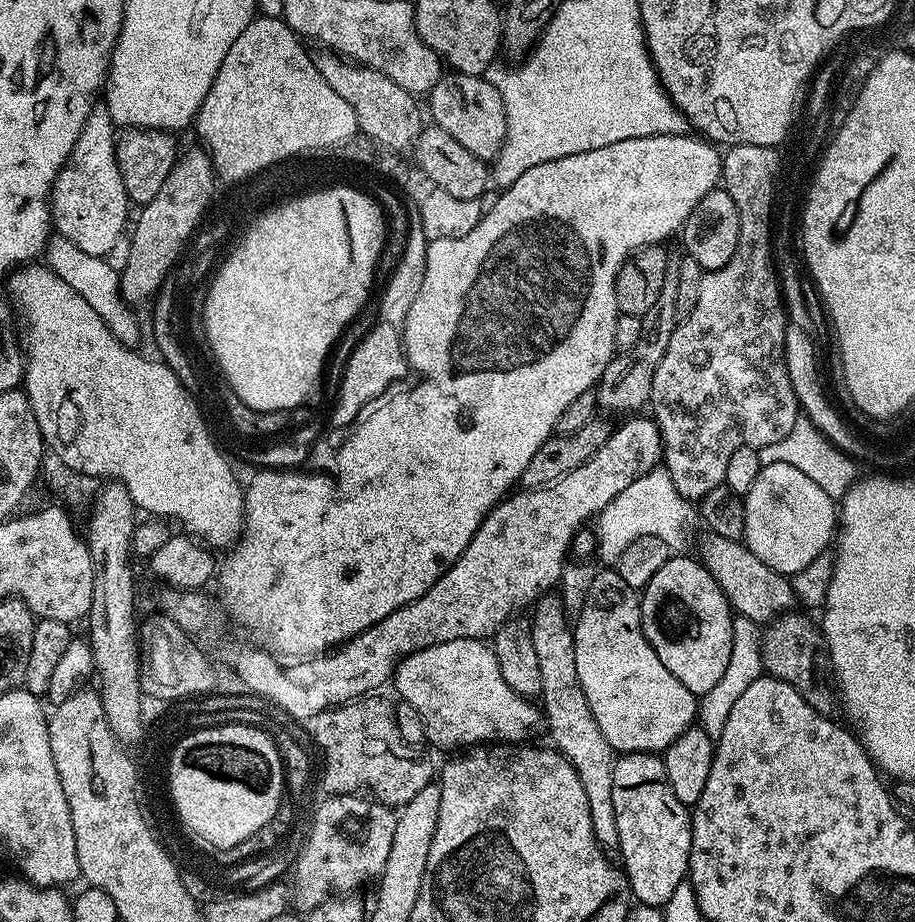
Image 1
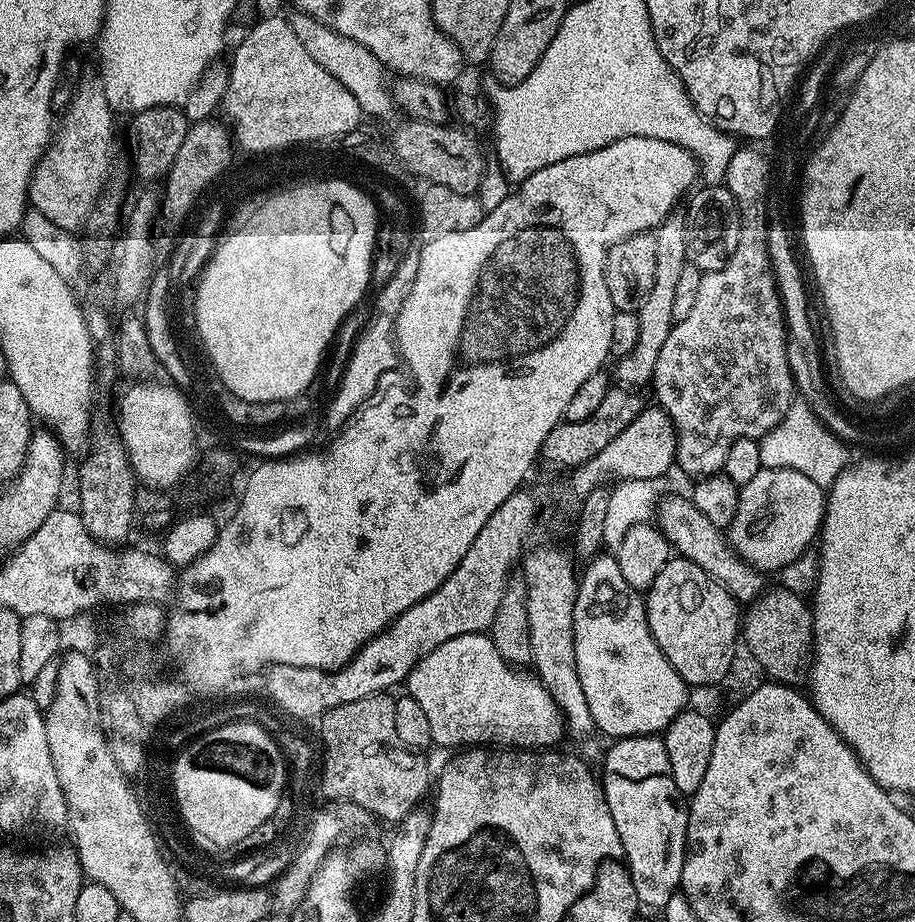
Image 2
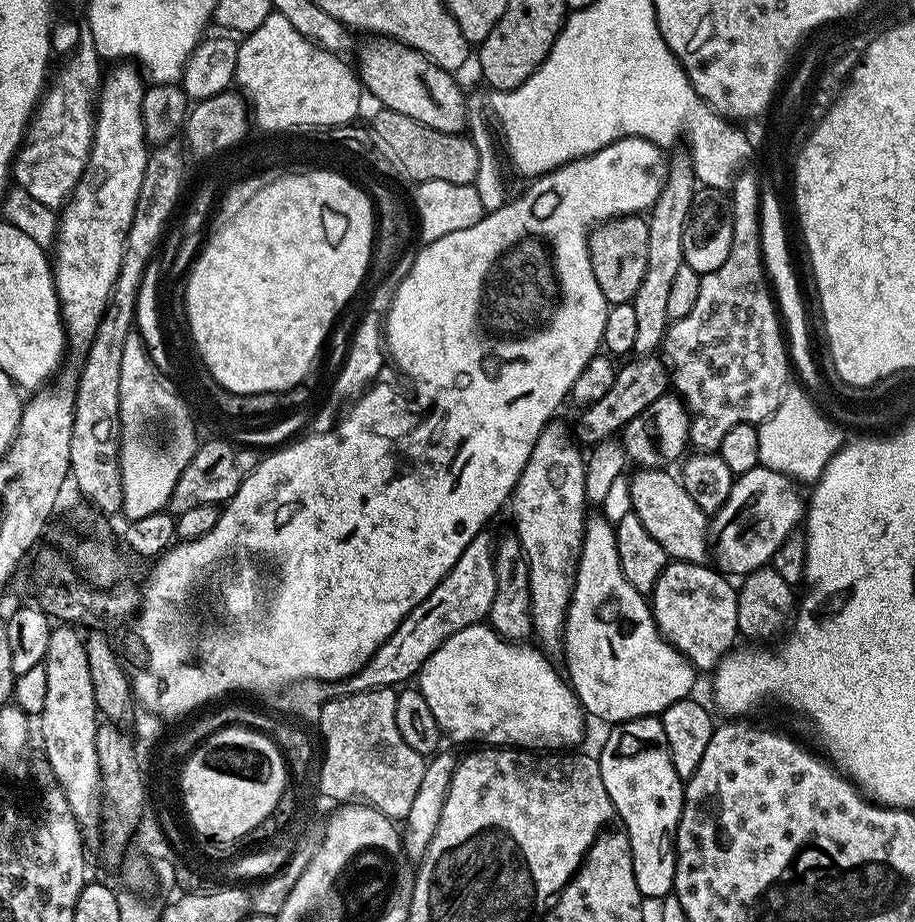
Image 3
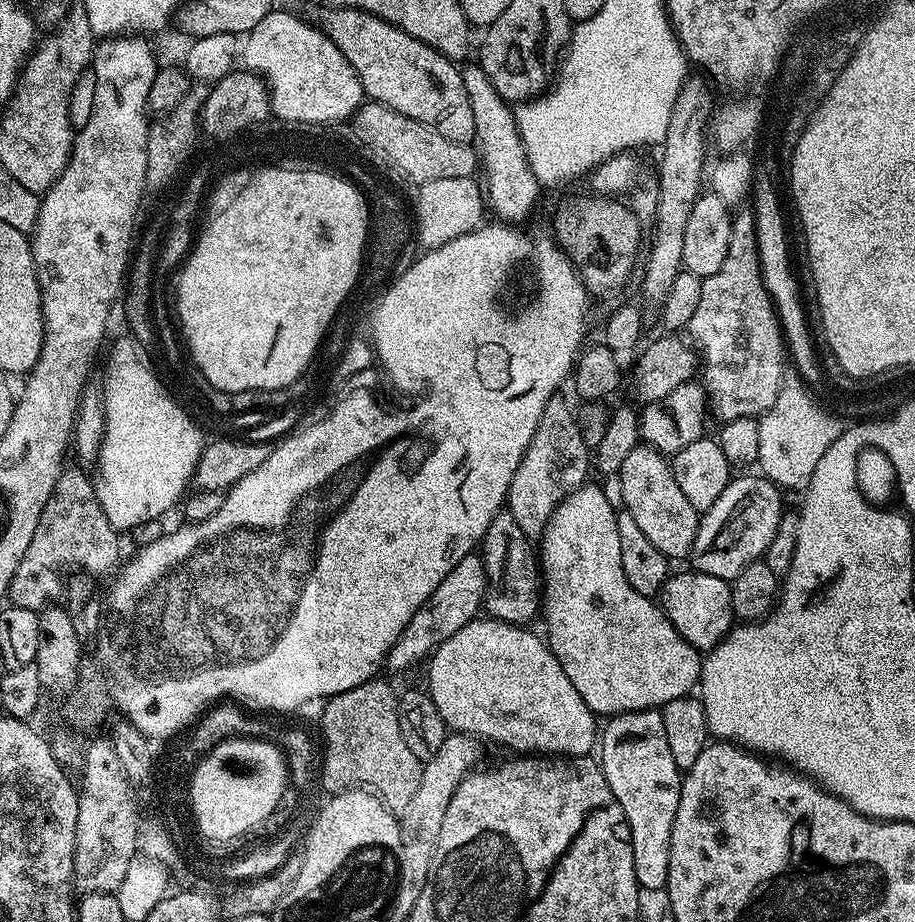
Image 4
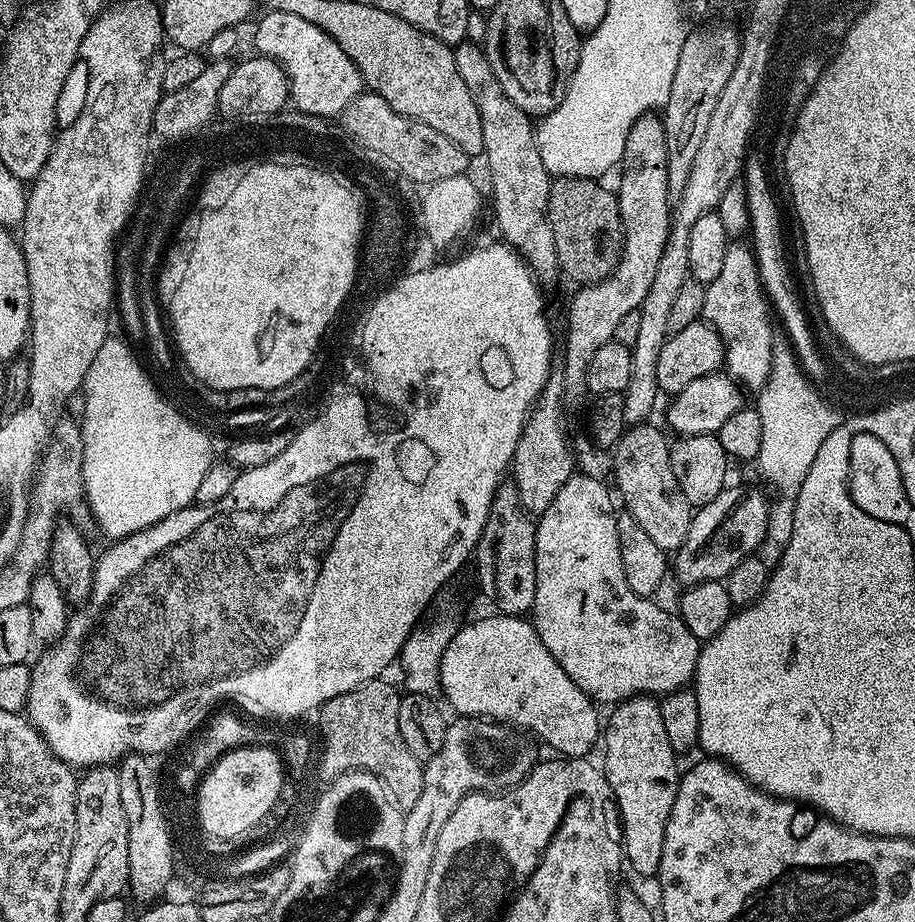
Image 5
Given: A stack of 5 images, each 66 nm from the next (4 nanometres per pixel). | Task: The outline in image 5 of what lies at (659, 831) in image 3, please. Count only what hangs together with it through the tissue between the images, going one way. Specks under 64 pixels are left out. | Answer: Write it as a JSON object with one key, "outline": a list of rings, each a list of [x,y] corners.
{"outline":[[[631,696],[611,709],[612,717],[607,717],[606,727],[602,732],[604,744],[604,772],[608,784],[612,787],[614,804],[620,807],[620,820],[624,823],[622,835],[622,852],[626,864],[640,876],[655,877],[660,870],[662,858],[662,838],[666,838],[666,822],[670,818],[670,810],[674,806],[674,798],[678,794],[678,786],[682,775],[676,769],[677,752],[670,746],[670,738],[666,738],[666,725],[662,722],[659,703],[653,697]]]}

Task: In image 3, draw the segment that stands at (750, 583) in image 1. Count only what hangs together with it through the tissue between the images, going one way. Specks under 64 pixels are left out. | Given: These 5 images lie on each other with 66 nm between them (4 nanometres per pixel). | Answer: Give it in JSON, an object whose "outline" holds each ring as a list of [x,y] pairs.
{"outline":[[[636,470],[636,473],[631,473],[632,511],[636,513],[642,526],[646,526],[646,530],[656,539],[658,546],[662,546],[662,550],[666,550],[666,554],[673,561],[681,560],[687,564],[703,564],[710,556],[709,513],[703,512],[698,506],[698,502],[694,502],[694,498],[690,498],[690,494],[686,494],[683,483],[677,477],[675,480],[668,472],[671,471]]]}

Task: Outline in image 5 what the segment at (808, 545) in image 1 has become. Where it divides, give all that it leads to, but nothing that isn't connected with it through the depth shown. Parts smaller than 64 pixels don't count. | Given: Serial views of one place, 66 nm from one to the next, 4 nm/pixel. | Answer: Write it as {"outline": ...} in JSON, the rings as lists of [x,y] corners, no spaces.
{"outline":[[[732,487],[725,488],[720,492],[718,498],[714,498],[714,501],[693,513],[686,540],[672,558],[672,576],[673,578],[675,576],[680,584],[679,587],[692,587],[706,581],[723,581],[740,561],[753,555],[759,549],[768,525],[769,501],[767,498],[765,500],[763,494],[754,488]]]}

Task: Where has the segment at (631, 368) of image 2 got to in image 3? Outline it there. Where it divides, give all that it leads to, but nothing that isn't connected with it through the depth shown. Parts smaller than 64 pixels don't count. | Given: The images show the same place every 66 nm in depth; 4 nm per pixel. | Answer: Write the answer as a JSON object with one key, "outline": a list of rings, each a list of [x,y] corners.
{"outline":[[[687,154],[671,157],[668,176],[664,179],[664,189],[660,191],[656,204],[647,217],[650,230],[650,255],[646,258],[646,278],[638,288],[638,294],[632,299],[634,314],[638,317],[638,331],[634,342],[634,353],[637,357],[653,355],[663,345],[664,335],[668,332],[669,319],[666,305],[674,283],[674,277],[684,265],[683,234],[687,229],[693,204],[698,191],[696,170],[692,157]]]}

